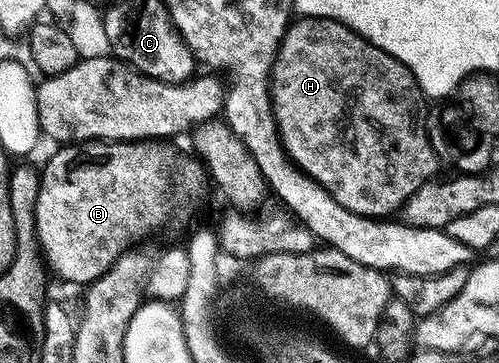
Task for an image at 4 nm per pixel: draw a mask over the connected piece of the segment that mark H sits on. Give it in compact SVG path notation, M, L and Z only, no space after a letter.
M296 17L288 25L285 36L279 45L279 51L271 69L270 87L271 107L275 113L279 139L282 140L287 154L303 173L307 174L321 188L325 188L325 192L329 192L329 196L333 196L333 200L337 200L337 204L341 204L341 208L366 218L386 219L388 216L394 215L391 214L394 210L395 213L402 211L403 206L409 200L409 196L413 196L413 192L417 192L417 188L421 188L421 184L430 182L436 177L435 169L441 165L441 159L436 154L435 149L432 148L431 141L427 139L425 105L423 106L425 95L422 88L417 84L413 72L409 72L409 68L405 68L405 64L401 64L401 60L389 56L389 52L377 48L345 24L328 18Z

